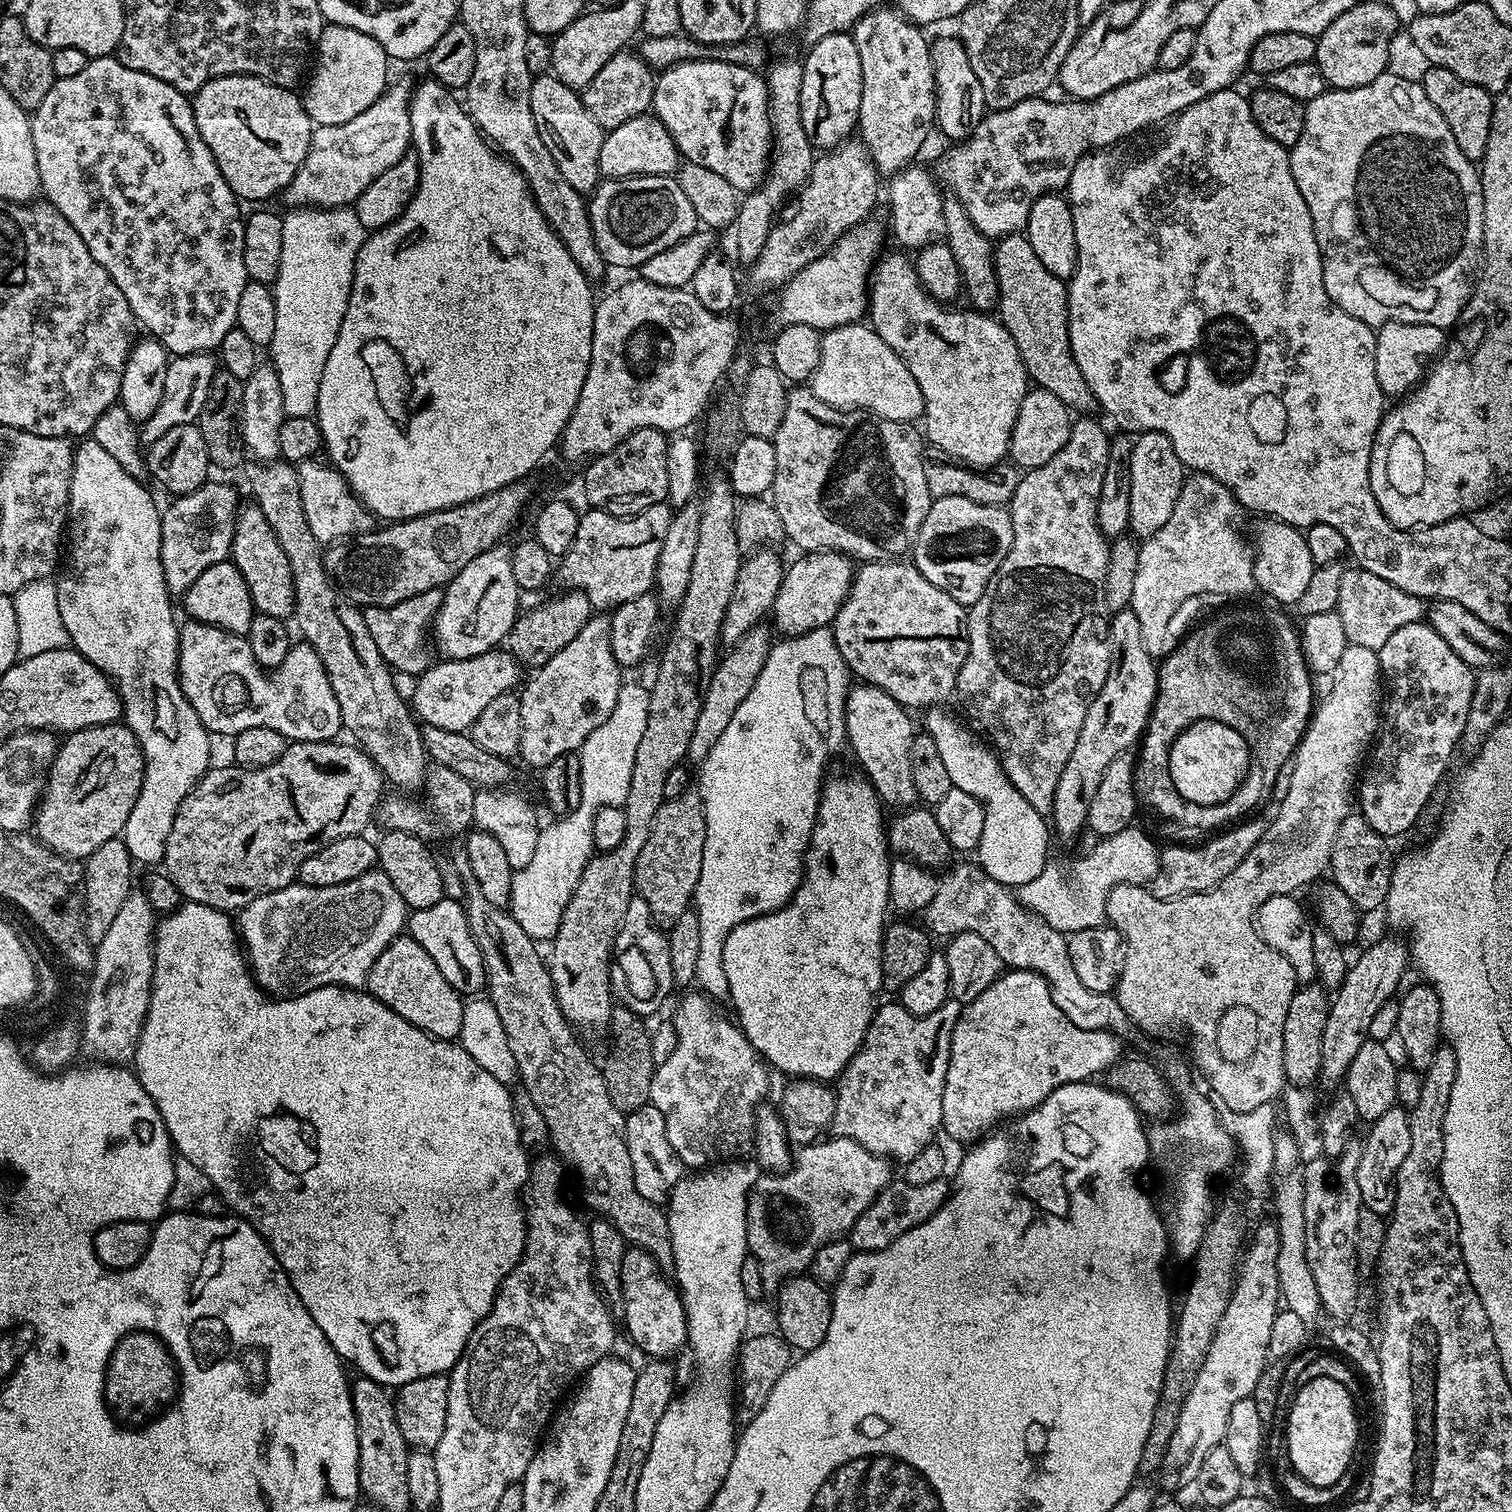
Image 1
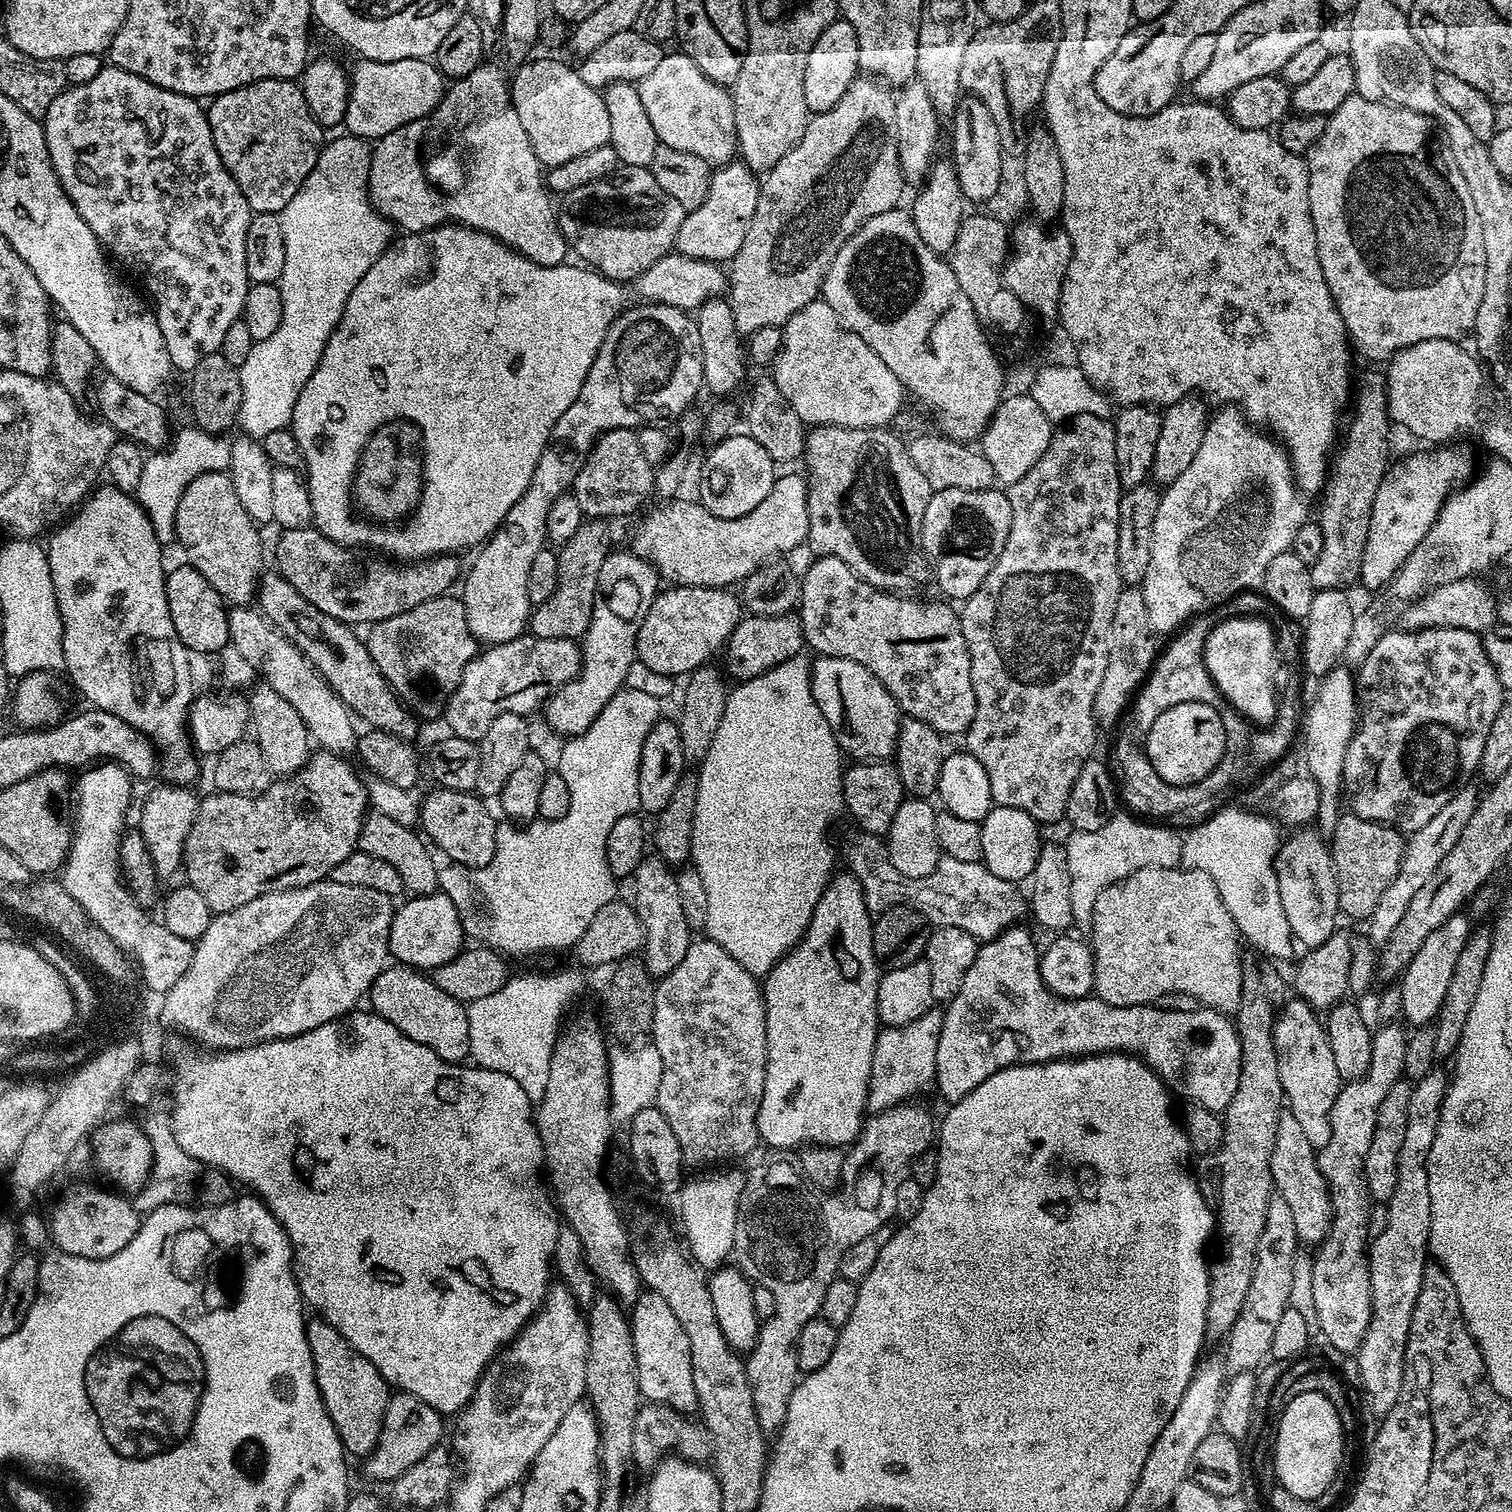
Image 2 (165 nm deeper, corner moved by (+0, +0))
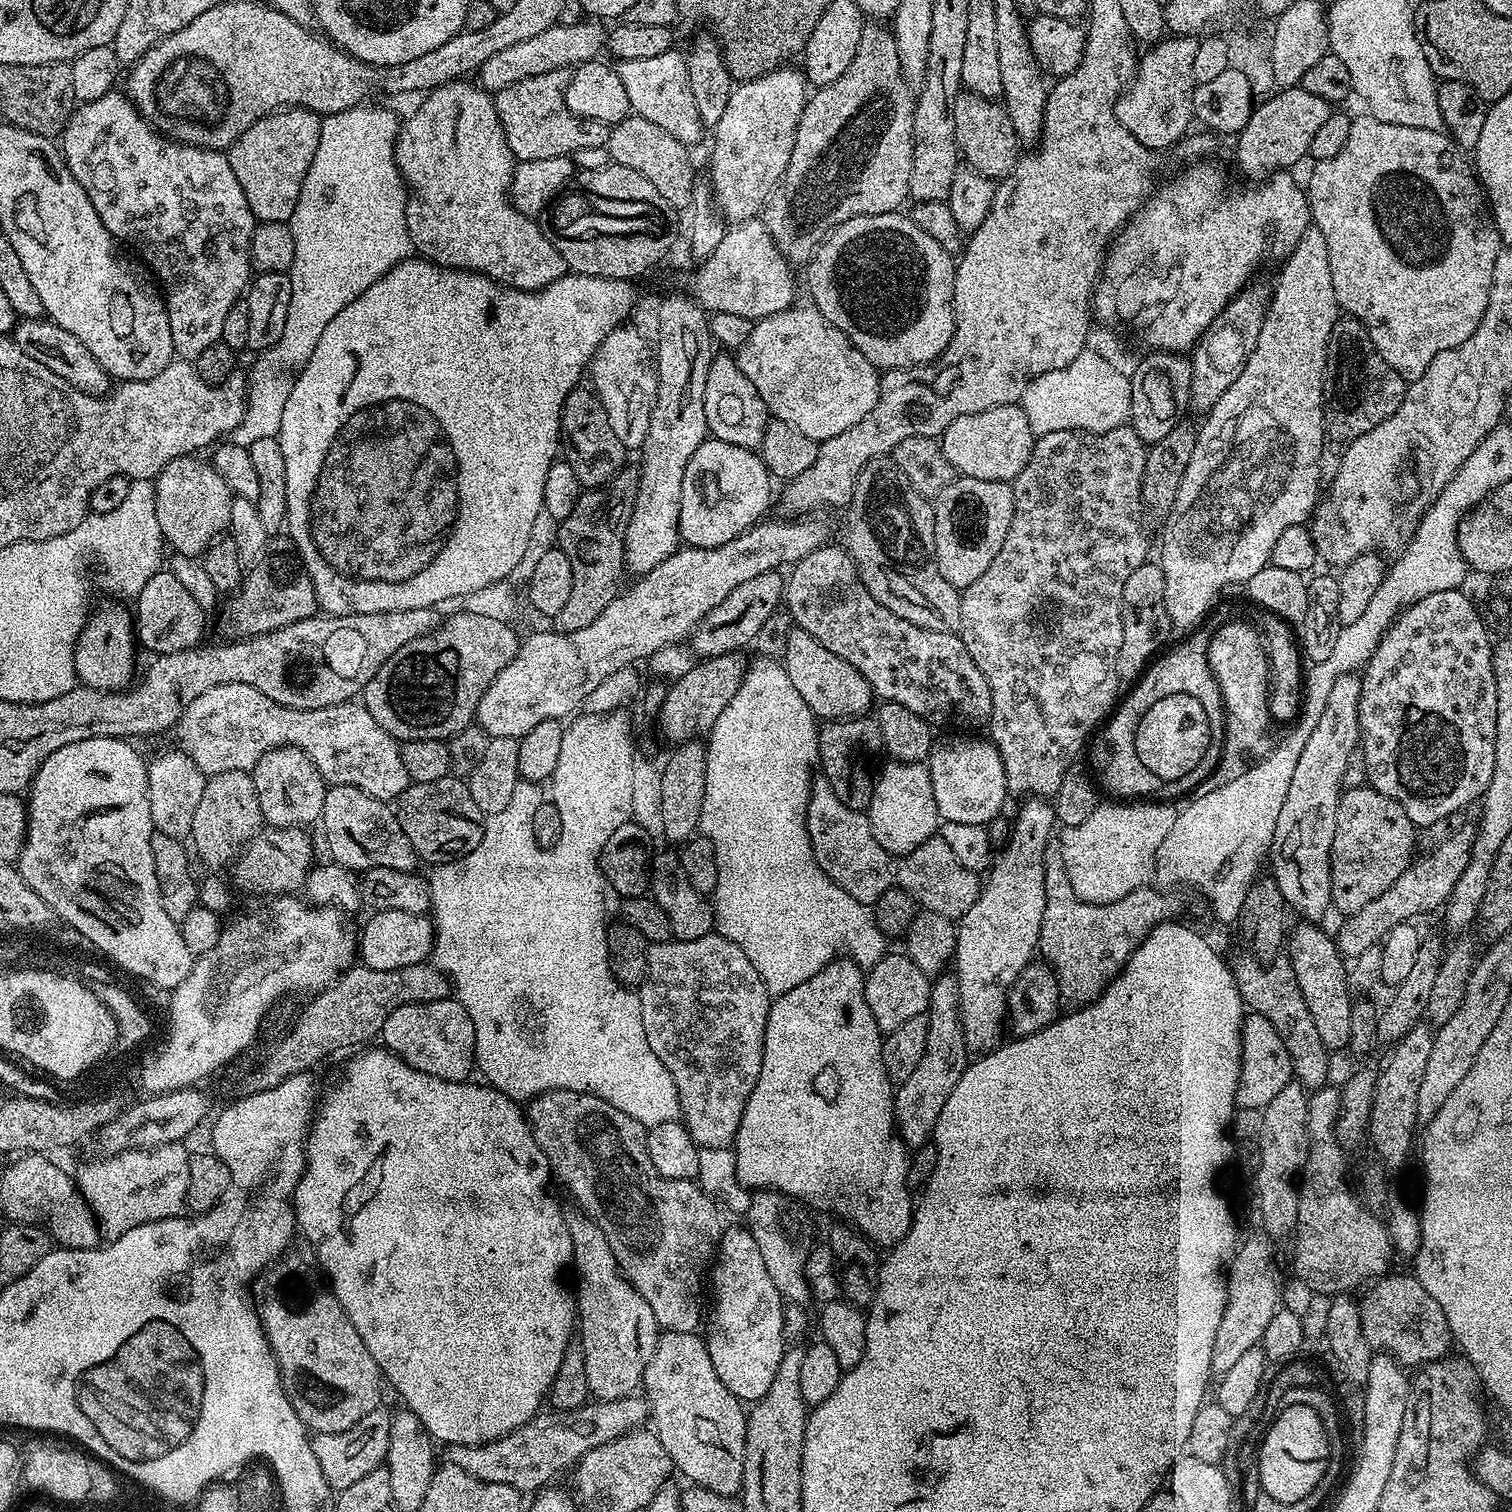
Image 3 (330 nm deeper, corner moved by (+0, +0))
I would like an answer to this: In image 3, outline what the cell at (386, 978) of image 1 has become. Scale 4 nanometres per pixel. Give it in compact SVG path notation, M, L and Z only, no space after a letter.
M455 998L434 1002L414 1002L398 1006L382 1026L379 1034L383 1047L395 1054L406 1066L422 1070L434 1078L450 1082L467 1081L476 1068L474 1022Z

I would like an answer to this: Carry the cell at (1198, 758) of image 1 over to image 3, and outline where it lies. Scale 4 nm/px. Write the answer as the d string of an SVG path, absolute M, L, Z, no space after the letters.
M1191 691L1158 698L1154 706L1150 706L1146 714L1142 715L1142 722L1138 723L1138 758L1161 782L1179 782L1186 774L1196 771L1198 762L1202 762L1202 754L1206 754L1212 737L1212 725L1210 713Z

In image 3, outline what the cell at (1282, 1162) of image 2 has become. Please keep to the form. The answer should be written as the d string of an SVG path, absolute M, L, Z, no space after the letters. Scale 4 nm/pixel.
M1332 1086L1321 1089L1324 1120L1328 1125L1320 1137L1313 1137L1309 1143L1307 1162L1301 1172L1299 1183L1298 1222L1294 1233L1294 1272L1299 1280L1312 1294L1328 1297L1351 1292L1356 1286L1379 1279L1385 1275L1392 1260L1392 1239L1389 1237L1387 1225L1373 1212L1365 1207L1363 1201L1352 1192L1348 1182L1348 1162L1346 1150L1337 1141L1335 1122L1340 1110L1339 1091Z

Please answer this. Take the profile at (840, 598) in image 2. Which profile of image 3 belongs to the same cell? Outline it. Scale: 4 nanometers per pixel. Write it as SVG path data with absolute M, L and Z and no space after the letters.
M829 542L823 548L806 554L796 564L791 565L786 576L784 600L786 611L797 628L806 630L810 638L814 638L830 654L838 654L842 662L850 662L881 701L898 702L898 706L906 706L906 710L914 710L923 720L933 725L957 724L960 728L981 728L992 719L992 695L990 686L986 686L986 678L978 666L974 666L974 658L966 650L963 640L956 632L935 632L914 626L898 614L886 610L866 590L856 572L856 563L848 557L843 547Z

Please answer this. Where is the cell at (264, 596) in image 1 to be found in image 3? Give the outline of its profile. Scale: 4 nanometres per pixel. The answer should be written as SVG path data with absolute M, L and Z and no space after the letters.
M196 454L174 458L154 481L158 526L164 535L165 545L173 553L197 558L203 557L213 540L229 531L234 495L215 465L200 458Z

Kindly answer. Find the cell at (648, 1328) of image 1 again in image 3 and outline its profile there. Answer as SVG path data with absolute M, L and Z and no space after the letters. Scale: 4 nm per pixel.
M664 1332L644 1371L642 1392L648 1402L651 1427L655 1431L656 1439L660 1441L660 1444L664 1448L664 1453L671 1458L673 1469L677 1473L681 1472L688 1479L686 1481L691 1482L693 1485L704 1487L706 1490L713 1491L714 1494L736 1496L740 1491L740 1483L742 1482L742 1474L744 1473L746 1422L748 1421L748 1417L746 1415L745 1405L737 1396L730 1394L730 1390L726 1390L726 1386L722 1386L722 1378L718 1378L718 1374L714 1374L714 1362L710 1362L710 1354L708 1353L705 1337L696 1332Z

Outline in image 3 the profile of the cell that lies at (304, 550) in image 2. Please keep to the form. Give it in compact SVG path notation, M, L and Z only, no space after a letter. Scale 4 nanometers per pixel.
M276 534L269 539L266 554L262 554L262 559L253 568L247 569L238 591L223 601L223 608L224 621L220 628L228 638L261 636L317 615L316 591L310 582L310 574L294 555L289 536Z

